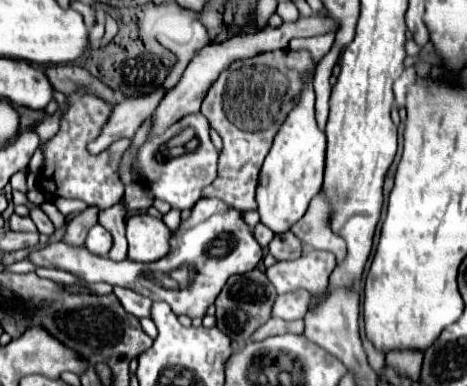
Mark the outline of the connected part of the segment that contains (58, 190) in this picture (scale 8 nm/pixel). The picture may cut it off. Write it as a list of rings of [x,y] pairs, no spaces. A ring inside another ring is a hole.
[[[84,95],[70,103],[68,111],[60,119],[58,133],[40,145],[44,153],[44,167],[38,177],[38,187],[42,191],[54,197],[82,199],[88,205],[98,205],[100,209],[106,209],[120,201],[120,197],[124,195],[124,185],[114,167],[118,163],[118,157],[122,157],[122,153],[130,147],[130,139],[118,139],[98,155],[90,155],[86,149],[88,143],[102,133],[104,125],[110,119],[112,107],[114,105],[94,95]]]

